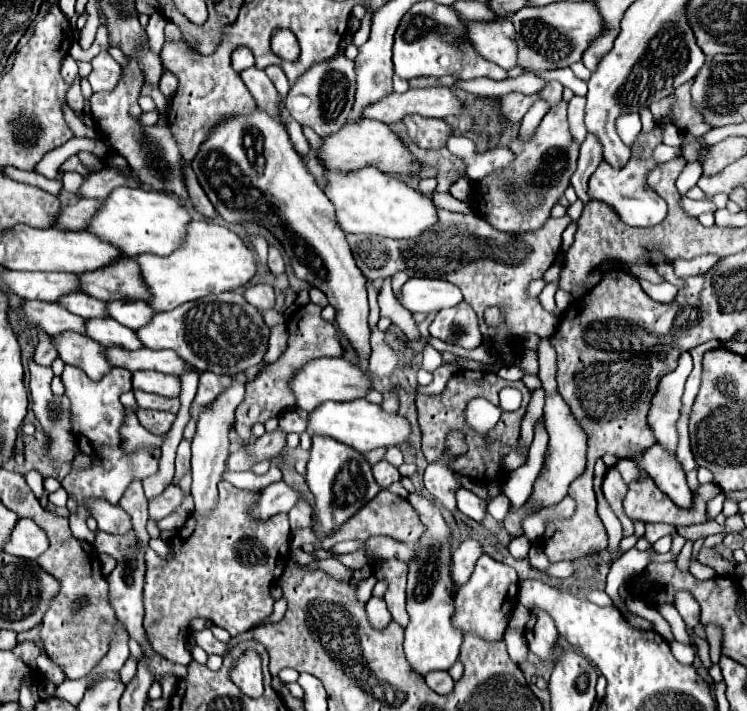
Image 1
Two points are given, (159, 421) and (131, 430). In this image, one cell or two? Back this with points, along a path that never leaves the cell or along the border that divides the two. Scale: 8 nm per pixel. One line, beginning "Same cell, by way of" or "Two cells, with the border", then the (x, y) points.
Two cells, with the border (136, 411), (139, 422), (148, 430), (148, 433), (150, 435), (166, 435)

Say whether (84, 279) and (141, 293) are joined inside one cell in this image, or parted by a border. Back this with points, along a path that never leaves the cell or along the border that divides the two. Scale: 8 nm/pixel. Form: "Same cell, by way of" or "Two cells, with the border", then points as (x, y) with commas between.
Same cell, by way of (111, 271)

